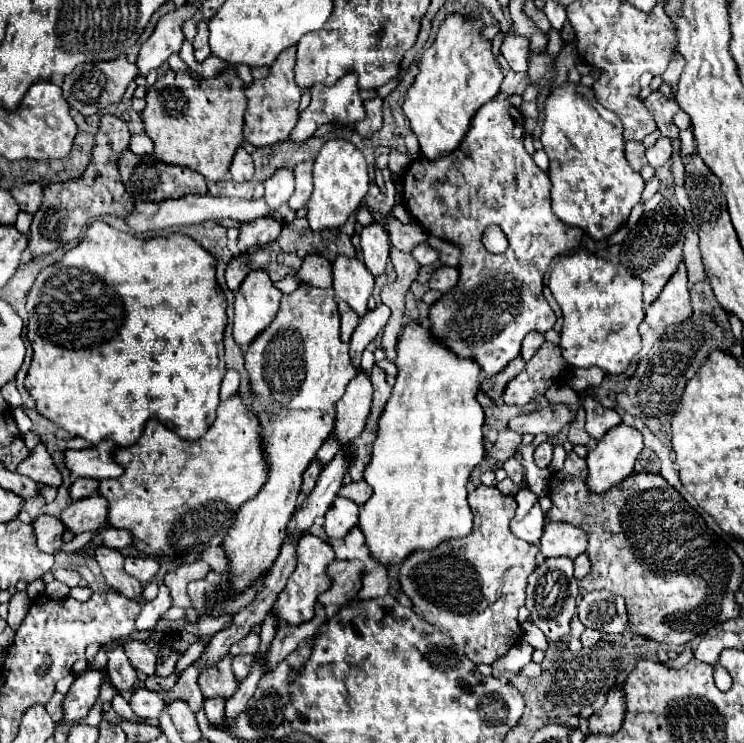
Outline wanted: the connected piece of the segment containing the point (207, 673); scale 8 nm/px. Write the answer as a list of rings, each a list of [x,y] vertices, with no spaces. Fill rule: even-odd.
[[[225,655],[215,667],[205,669],[201,673],[201,691],[205,699],[217,697],[217,695],[221,695],[223,699],[229,699],[237,691],[239,681],[233,675],[231,659],[233,659],[231,655]]]

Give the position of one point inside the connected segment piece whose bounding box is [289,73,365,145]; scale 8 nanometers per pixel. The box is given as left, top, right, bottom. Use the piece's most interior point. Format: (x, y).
(341, 102)

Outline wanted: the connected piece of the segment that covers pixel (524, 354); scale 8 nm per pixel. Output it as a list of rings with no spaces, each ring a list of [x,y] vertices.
[[[529,333],[525,339],[523,339],[523,345],[521,345],[521,359],[527,363],[537,351],[539,347],[545,343],[545,337],[543,335],[537,335],[537,333]]]

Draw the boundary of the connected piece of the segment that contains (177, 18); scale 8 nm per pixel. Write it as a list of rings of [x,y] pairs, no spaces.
[[[183,5],[159,19],[153,35],[141,45],[141,51],[137,57],[137,67],[141,75],[147,75],[149,71],[159,69],[173,53],[179,53],[185,39],[181,31],[181,23],[193,17],[195,11],[197,11],[195,7]]]

